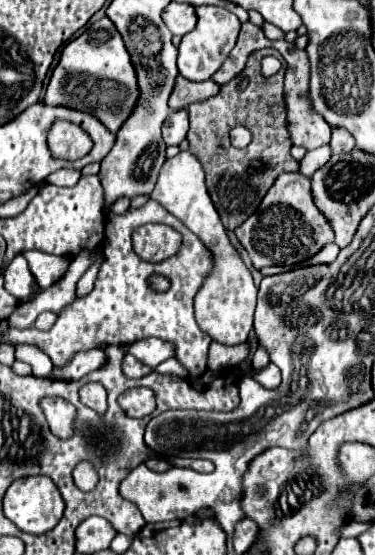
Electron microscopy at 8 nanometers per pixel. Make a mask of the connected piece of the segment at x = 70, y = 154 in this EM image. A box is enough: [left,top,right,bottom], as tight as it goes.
[48,120,93,161]

